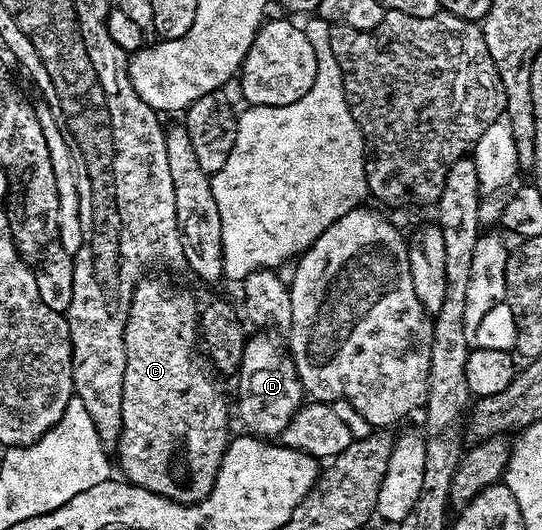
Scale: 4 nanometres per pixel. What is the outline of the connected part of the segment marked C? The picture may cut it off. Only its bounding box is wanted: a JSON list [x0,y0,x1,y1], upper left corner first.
[117,276,229,506]

